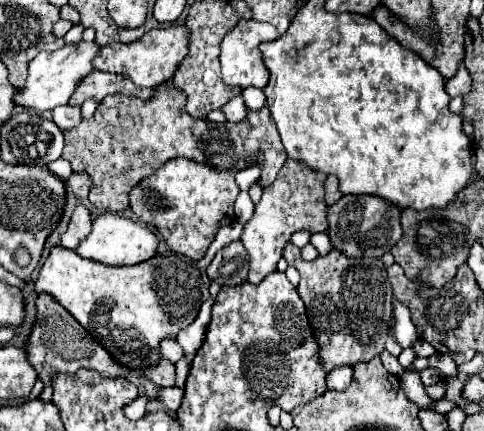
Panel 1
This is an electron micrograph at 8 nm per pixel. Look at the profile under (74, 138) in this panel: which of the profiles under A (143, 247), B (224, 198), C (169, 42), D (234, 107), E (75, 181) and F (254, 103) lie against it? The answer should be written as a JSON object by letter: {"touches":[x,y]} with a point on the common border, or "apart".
{"A":{"touches":[113,212]},"B":{"touches":[174,158]},"C":{"touches":[163,83]},"D":{"touches":[240,120]},"E":{"touches":[88,177]},"F":{"touches":[257,109]}}

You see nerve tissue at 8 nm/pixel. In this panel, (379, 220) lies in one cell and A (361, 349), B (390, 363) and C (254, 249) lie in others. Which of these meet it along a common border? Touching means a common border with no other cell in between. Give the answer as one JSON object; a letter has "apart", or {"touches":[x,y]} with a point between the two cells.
{"A":{"touches":[354,257]},"B":"apart","C":{"touches":[326,219]}}

